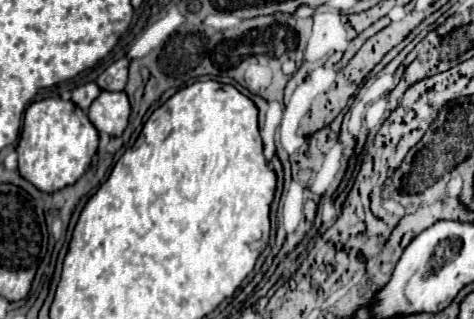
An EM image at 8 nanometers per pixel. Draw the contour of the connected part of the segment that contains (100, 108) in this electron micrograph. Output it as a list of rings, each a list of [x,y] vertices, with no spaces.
[[[102,91],[98,99],[90,105],[88,117],[100,133],[106,133],[110,137],[122,135],[130,117],[130,103],[128,103],[126,93]]]

